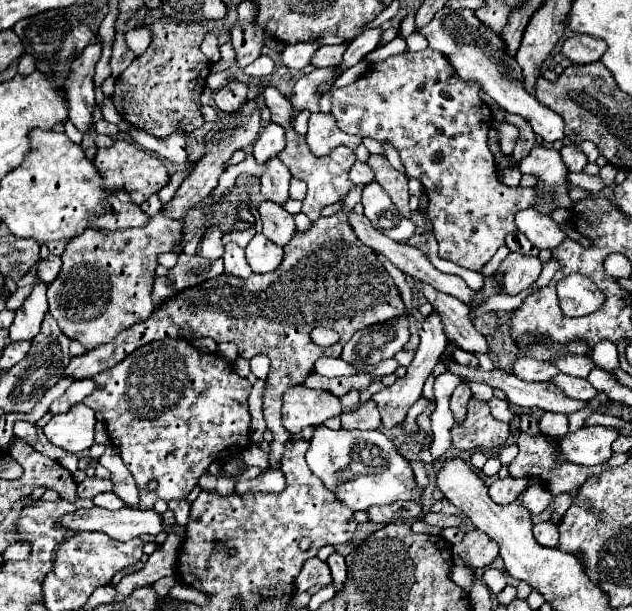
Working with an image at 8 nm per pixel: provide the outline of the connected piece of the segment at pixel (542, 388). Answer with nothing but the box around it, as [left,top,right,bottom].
[448,363,586,415]

